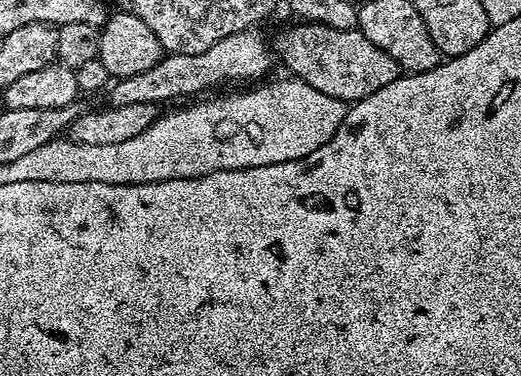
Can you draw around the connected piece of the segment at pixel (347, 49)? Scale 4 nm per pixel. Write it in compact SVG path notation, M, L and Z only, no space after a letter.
M294 22L294 27L285 27L271 39L271 51L281 58L286 72L303 80L311 89L327 93L327 97L342 99L346 105L391 85L399 77L396 61L383 49L373 45L358 29L331 29L331 25L322 23Z

